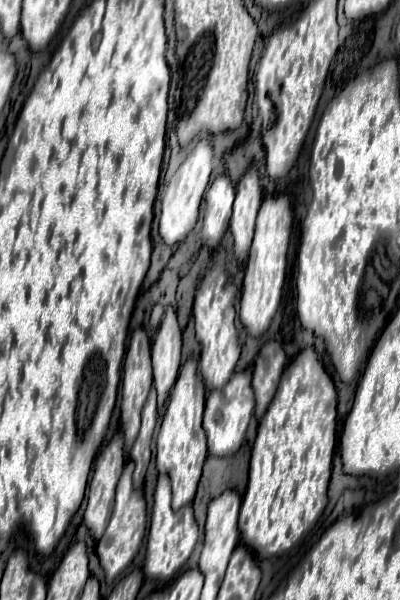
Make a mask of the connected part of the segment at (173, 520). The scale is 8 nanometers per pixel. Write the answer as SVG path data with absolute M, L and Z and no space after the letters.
M157 476L155 496L153 496L153 514L147 534L147 548L145 548L145 564L143 572L147 578L153 578L157 582L169 582L175 578L179 568L187 562L191 556L195 544L197 544L197 522L193 518L193 504L185 504L185 508L171 510L171 504L167 500L167 482L165 476Z

